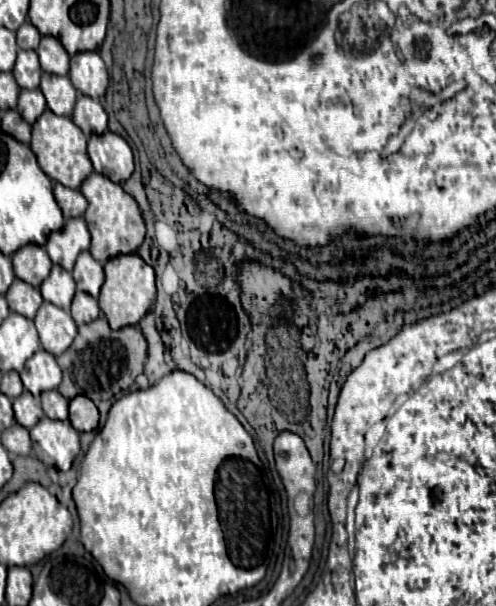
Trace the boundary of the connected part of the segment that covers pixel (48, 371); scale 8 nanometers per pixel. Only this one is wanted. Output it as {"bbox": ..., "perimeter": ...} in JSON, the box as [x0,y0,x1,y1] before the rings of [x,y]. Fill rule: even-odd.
{"bbox":[21,348,61,398],"perimeter":[[[43,348],[37,350],[25,364],[21,372],[23,386],[39,398],[41,392],[45,390],[55,390],[61,384],[61,368],[57,364],[57,358]]]}

